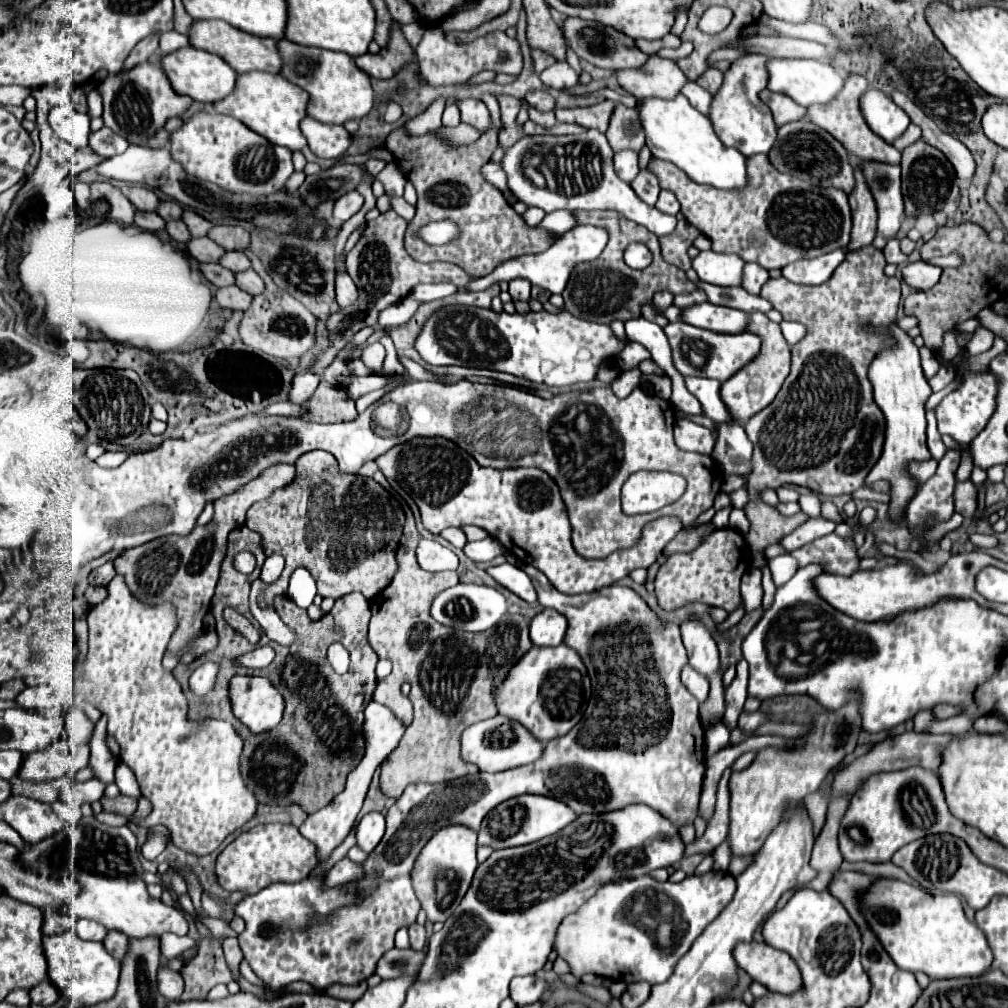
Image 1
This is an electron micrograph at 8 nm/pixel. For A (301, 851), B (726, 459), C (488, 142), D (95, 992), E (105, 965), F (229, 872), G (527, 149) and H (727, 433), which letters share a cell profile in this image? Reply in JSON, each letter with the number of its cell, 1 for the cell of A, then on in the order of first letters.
{"A":1,"B":2,"C":3,"D":4,"E":4,"F":1,"G":5,"H":2}

